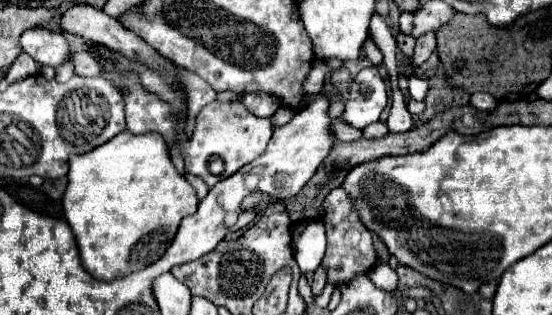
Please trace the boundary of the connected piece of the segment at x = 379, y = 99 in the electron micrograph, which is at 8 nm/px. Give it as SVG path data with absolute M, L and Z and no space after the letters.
M365 67L353 79L349 97L345 99L343 119L355 129L363 129L379 121L381 111L387 107L387 87L375 67Z

